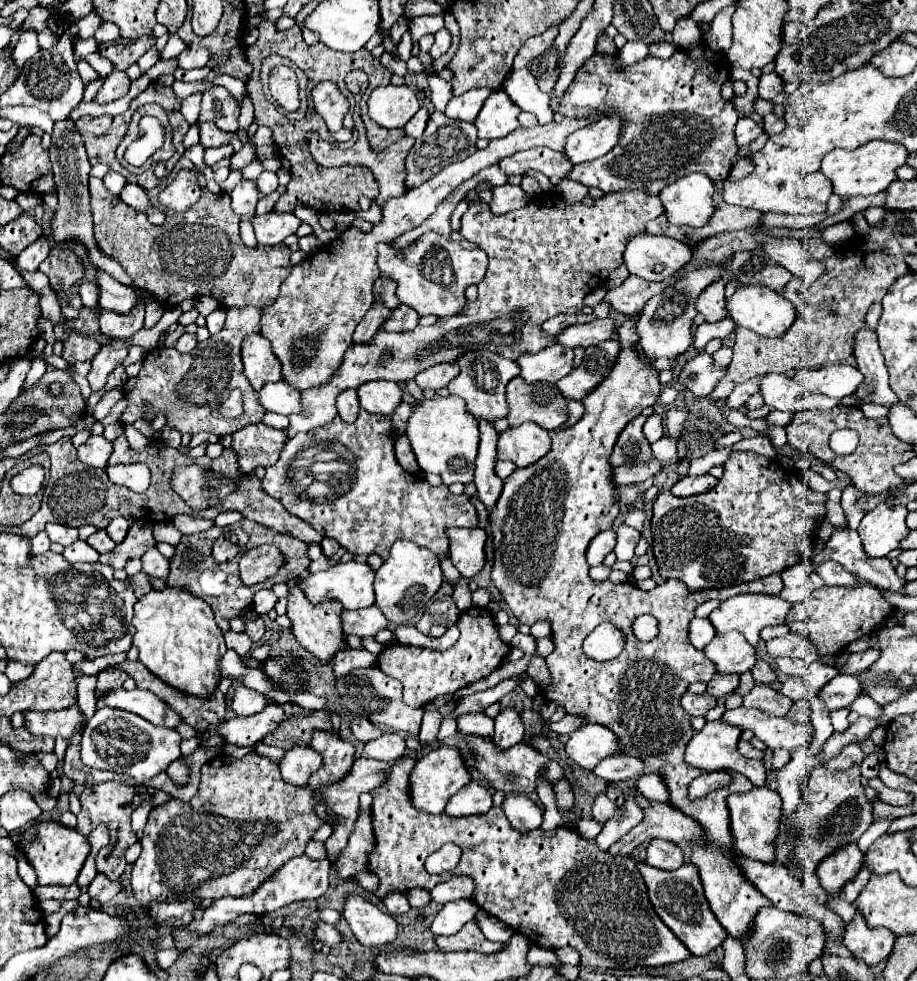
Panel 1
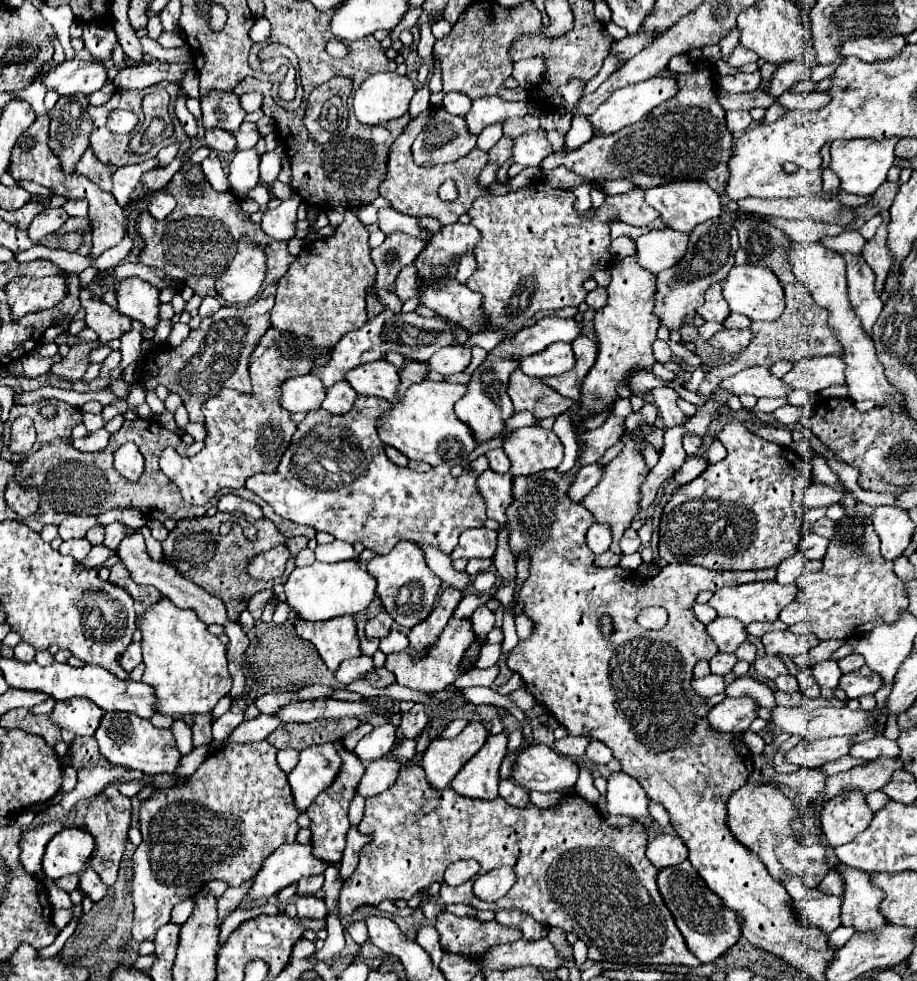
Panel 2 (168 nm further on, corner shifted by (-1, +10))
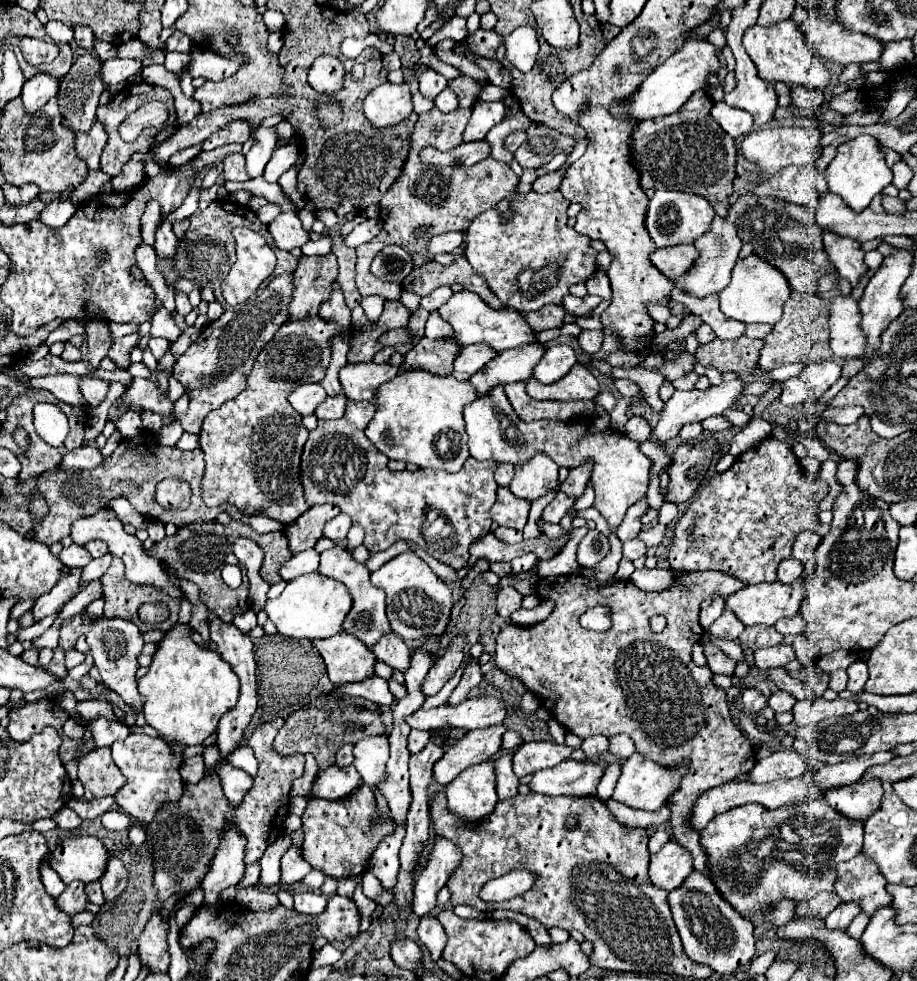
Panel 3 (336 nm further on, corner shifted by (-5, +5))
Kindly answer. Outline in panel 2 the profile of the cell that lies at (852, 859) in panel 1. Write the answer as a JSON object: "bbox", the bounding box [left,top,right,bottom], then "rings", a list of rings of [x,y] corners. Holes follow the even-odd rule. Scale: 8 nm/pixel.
{"bbox":[822,791,872,849],"rings":[[[850,791],[848,795],[838,795],[824,803],[822,809],[822,831],[832,849],[850,843],[868,829],[872,821],[872,811],[866,805],[866,797],[860,791]]]}

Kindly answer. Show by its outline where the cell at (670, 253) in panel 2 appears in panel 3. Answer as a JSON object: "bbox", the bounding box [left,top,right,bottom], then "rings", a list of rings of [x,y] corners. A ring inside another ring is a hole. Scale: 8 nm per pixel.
{"bbox":[650,244,698,280],"rings":[[[682,244],[682,246],[668,246],[668,248],[658,248],[650,260],[652,264],[670,280],[676,280],[684,276],[696,262],[698,252],[692,244]]]}

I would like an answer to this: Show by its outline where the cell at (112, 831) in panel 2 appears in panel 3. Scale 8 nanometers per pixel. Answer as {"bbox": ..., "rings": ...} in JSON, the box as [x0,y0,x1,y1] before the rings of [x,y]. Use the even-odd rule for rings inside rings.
{"bbox":[100,856,128,902],"rings":[[[110,856],[108,868],[106,868],[104,876],[100,878],[100,884],[102,884],[102,892],[104,892],[106,902],[112,902],[114,898],[118,898],[124,892],[124,888],[128,884],[128,872],[116,856]]]}

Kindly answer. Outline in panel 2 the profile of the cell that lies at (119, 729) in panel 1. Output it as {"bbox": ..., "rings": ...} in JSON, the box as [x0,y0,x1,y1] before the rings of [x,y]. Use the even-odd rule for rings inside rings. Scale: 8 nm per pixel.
{"bbox":[94,711,182,775],"rings":[[[106,711],[94,737],[98,741],[100,753],[110,763],[138,769],[148,775],[172,773],[178,767],[180,757],[182,757],[170,729],[158,729],[148,719],[142,719],[138,715],[124,713],[124,711]]]}

